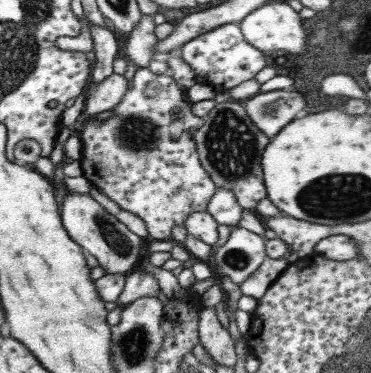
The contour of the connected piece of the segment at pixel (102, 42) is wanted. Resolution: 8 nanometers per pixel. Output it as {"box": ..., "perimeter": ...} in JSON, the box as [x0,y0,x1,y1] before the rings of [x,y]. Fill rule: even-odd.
{"box":[89,22,120,83],"perimeter":[[[90,22],[89,24],[95,50],[91,82],[99,83],[114,74],[112,64],[118,58],[120,48],[118,48],[116,36],[114,36],[114,32],[111,32],[110,28],[91,24]]]}

